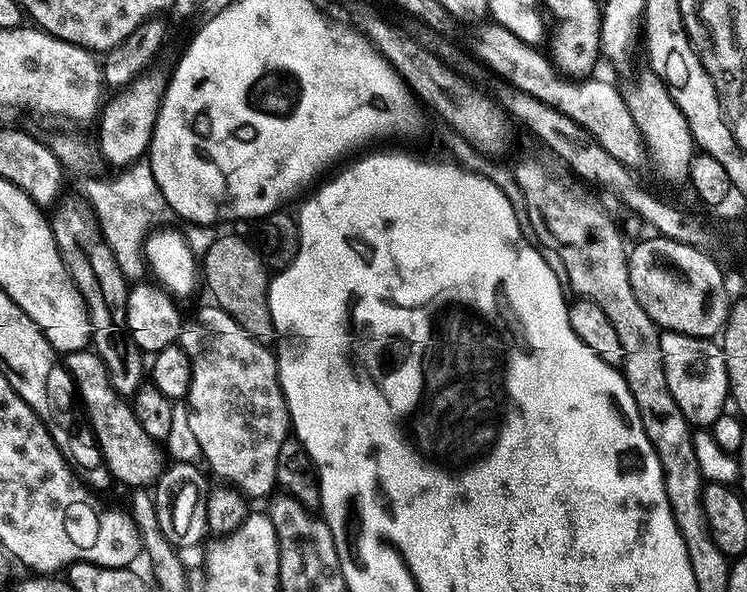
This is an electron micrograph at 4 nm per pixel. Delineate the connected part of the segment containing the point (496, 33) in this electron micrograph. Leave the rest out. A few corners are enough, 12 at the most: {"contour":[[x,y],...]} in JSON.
{"contour":[[487,24],[474,54],[636,170],[650,151],[625,93],[561,72]]}

